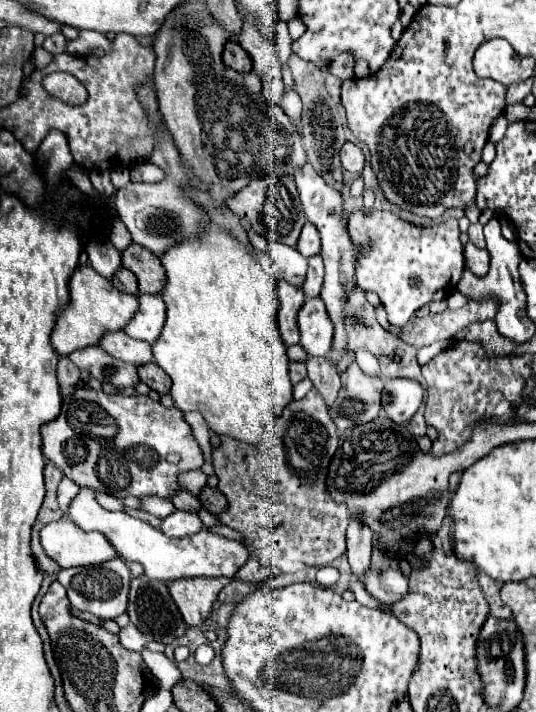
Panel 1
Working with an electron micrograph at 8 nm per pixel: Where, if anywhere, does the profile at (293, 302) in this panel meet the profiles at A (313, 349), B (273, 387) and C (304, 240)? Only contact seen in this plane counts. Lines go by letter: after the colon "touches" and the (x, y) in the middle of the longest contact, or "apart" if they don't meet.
A: touches (297, 320)
B: touches (278, 310)
C: apart

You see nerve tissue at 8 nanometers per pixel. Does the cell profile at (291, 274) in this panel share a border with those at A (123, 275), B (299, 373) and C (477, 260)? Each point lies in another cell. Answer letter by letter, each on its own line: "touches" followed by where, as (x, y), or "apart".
A: apart
B: apart
C: apart

